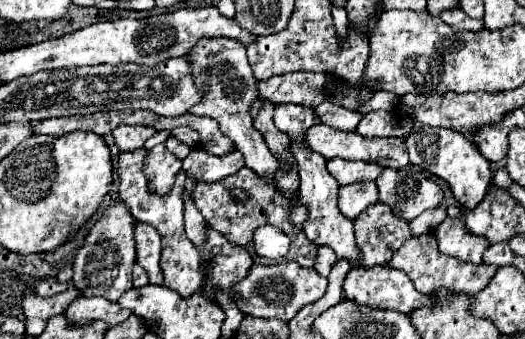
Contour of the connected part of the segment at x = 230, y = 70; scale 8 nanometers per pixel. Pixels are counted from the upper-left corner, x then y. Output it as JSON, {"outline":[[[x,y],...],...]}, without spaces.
{"outline":[[[227,37],[201,39],[187,57],[191,59],[195,85],[205,91],[203,101],[199,105],[191,107],[191,113],[217,119],[223,135],[227,135],[235,143],[235,149],[243,153],[245,165],[249,169],[253,169],[257,175],[261,175],[267,183],[271,183],[273,173],[277,171],[281,161],[275,155],[271,155],[263,135],[259,135],[259,131],[255,131],[253,119],[249,115],[253,99],[257,99],[259,91],[257,91],[257,79],[247,61],[245,47],[239,45],[239,41],[227,39]]]}

